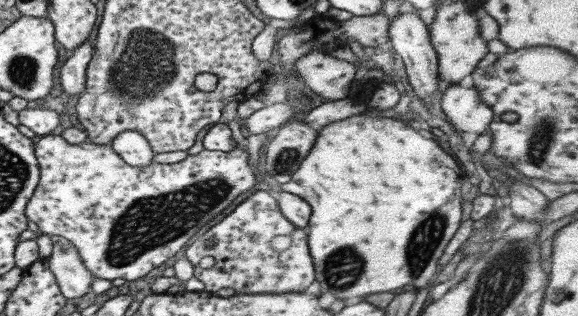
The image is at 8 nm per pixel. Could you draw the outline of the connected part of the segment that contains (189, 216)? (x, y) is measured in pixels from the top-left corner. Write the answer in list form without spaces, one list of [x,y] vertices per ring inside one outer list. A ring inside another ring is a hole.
[[[55,132],[51,135],[39,137],[36,144],[34,144],[34,153],[40,168],[40,181],[33,192],[33,196],[27,202],[25,215],[27,215],[28,220],[37,224],[39,227],[38,234],[56,234],[57,236],[64,236],[69,242],[72,242],[73,246],[77,248],[83,264],[91,271],[91,274],[109,281],[113,281],[115,278],[123,278],[123,280],[127,281],[135,281],[137,278],[143,278],[153,268],[157,268],[163,262],[167,262],[169,258],[173,258],[187,244],[187,240],[194,234],[197,234],[197,231],[202,226],[205,226],[207,222],[217,216],[224,208],[227,208],[239,194],[243,194],[243,192],[257,184],[255,173],[253,173],[255,166],[251,167],[249,165],[249,152],[241,149],[241,147],[237,147],[229,152],[204,149],[198,154],[188,155],[185,160],[173,164],[153,162],[149,166],[131,166],[110,145],[96,145],[91,142],[71,144]]]

